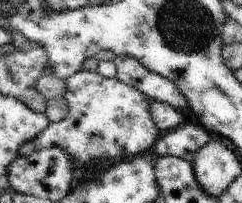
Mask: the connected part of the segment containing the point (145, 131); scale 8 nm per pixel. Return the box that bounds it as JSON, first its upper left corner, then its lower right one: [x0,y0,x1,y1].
[35,72,160,177]

